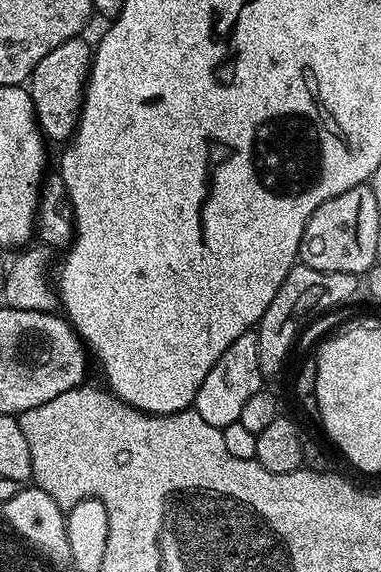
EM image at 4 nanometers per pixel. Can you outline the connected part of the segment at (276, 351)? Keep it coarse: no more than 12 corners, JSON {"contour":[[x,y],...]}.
{"contour":[[296,265],[256,327],[262,375],[277,374],[317,309],[357,294],[358,275]]}

